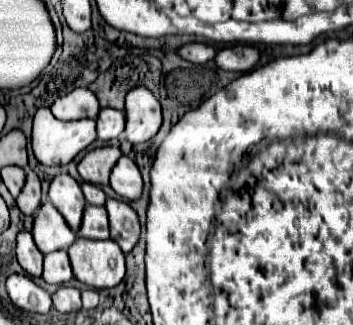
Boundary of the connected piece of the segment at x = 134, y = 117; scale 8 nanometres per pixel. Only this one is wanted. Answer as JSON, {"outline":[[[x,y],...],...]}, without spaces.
{"outline":[[[143,86],[133,88],[125,100],[127,126],[125,138],[131,144],[149,142],[163,124],[163,112],[159,100]]]}

